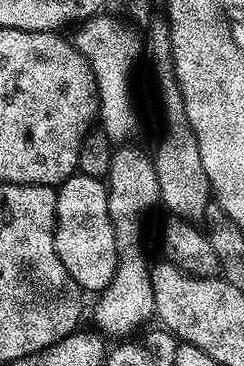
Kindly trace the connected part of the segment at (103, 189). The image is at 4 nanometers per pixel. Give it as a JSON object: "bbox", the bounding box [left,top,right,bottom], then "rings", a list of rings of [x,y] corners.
{"bbox":[54,174,118,294],"rings":[[[75,174],[57,185],[56,191],[58,194],[56,198],[56,218],[54,219],[56,254],[60,258],[60,262],[64,262],[64,270],[68,270],[68,274],[72,274],[74,281],[82,287],[83,293],[100,294],[108,286],[108,282],[112,282],[112,274],[118,265],[116,238],[108,210],[107,185],[102,180],[97,180],[91,176]]]}

